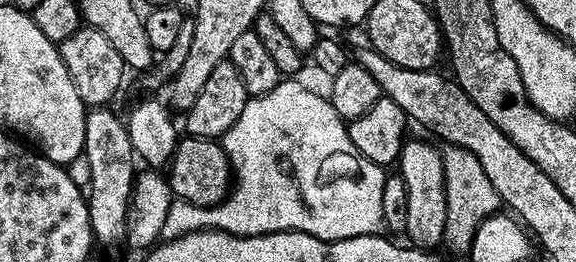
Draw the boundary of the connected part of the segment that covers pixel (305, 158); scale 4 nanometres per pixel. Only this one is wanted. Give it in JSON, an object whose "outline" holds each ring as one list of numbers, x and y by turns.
{"outline":[[283,80,271,92,250,97,239,112,239,120,219,141,229,158,233,172,231,189,217,206,193,206,174,199,163,224,161,236,169,241,197,230,222,230,235,236,274,234,280,230,298,230,324,242,338,242,344,238,358,238,361,234,382,233,383,192,365,186,361,174,349,163,351,147,346,123,331,119,329,99,324,93,308,90,301,80]]}

